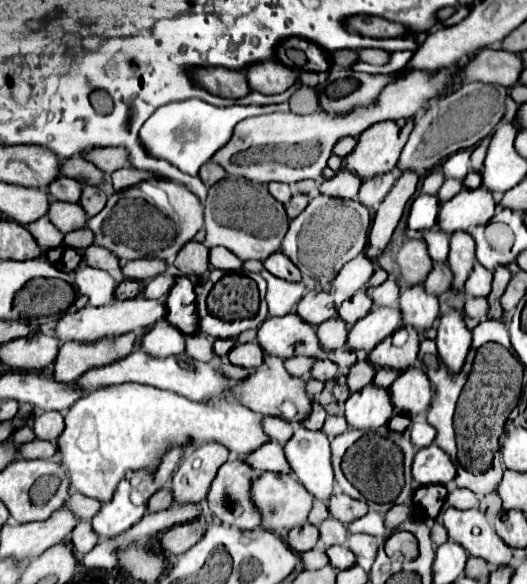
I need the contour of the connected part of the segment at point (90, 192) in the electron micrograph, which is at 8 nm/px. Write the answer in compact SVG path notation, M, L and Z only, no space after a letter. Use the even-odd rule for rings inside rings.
M85 186L83 188L83 196L81 196L79 204L83 206L83 210L87 212L89 218L99 214L101 206L105 206L105 202L107 202L107 196L101 188L97 188L97 186Z

